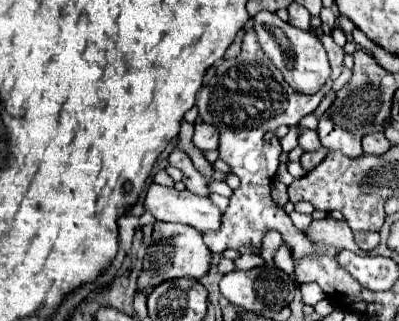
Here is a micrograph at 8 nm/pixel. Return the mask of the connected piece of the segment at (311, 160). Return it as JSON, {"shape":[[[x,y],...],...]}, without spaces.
{"shape":[[[321,147],[319,151],[303,153],[303,155],[301,155],[301,165],[303,165],[303,169],[305,169],[305,171],[309,171],[309,169],[317,167],[317,165],[323,161],[323,157],[325,157],[325,155],[327,155],[327,149],[325,149],[325,147]]]}

